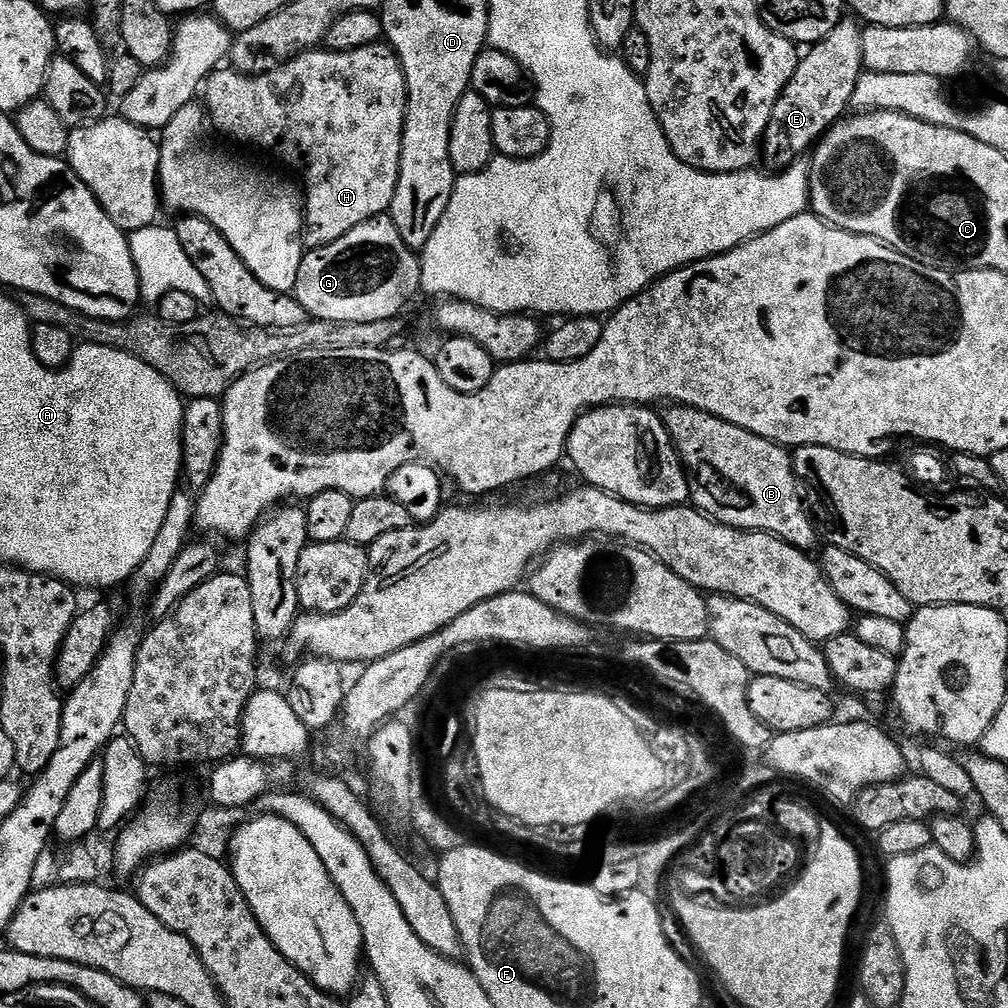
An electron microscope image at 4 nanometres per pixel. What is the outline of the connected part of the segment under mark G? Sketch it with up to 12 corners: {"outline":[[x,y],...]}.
{"outline":[[382,215],[305,251],[314,320],[397,319],[420,257]]}

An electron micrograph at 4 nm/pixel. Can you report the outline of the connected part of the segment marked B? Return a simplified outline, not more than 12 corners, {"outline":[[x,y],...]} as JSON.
{"outline":[[697,408],[662,419],[690,500],[812,550],[793,453]]}

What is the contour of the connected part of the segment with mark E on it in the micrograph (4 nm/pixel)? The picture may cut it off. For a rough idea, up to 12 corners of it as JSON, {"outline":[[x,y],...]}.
{"outline":[[841,19],[801,55],[762,141],[765,169],[801,159],[849,111],[864,28]]}

